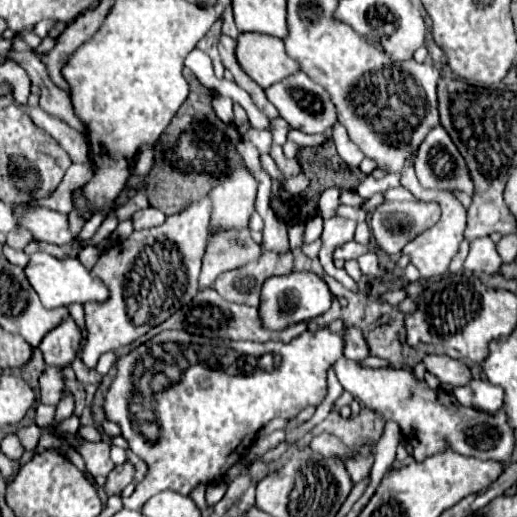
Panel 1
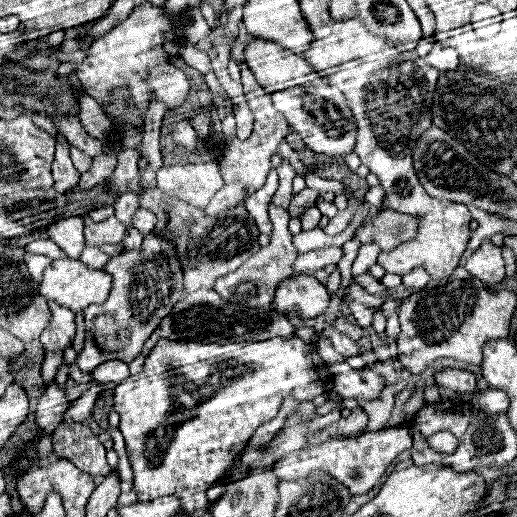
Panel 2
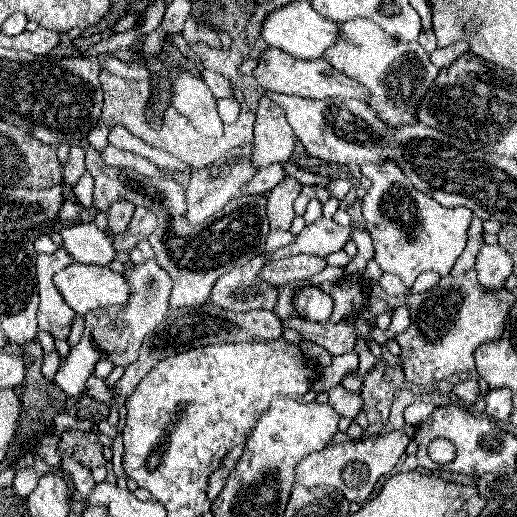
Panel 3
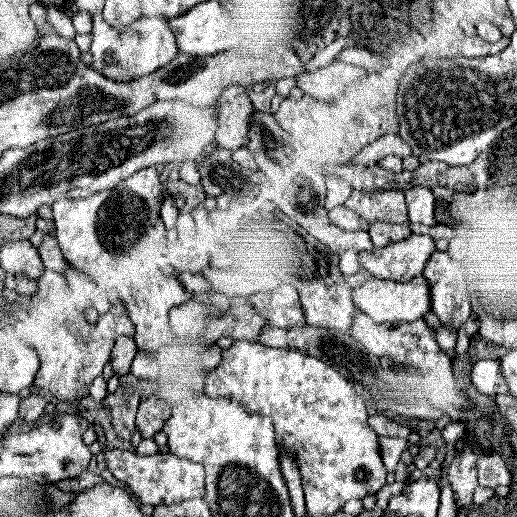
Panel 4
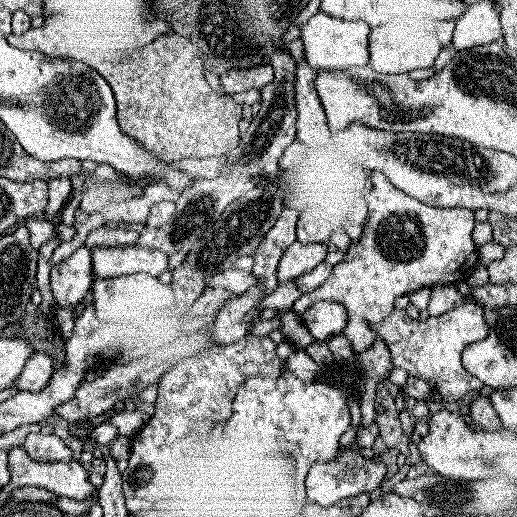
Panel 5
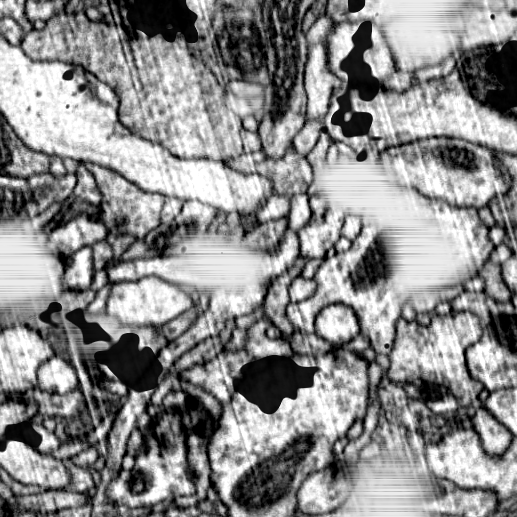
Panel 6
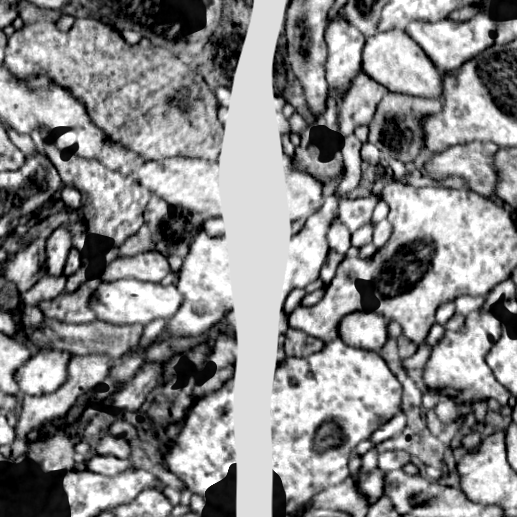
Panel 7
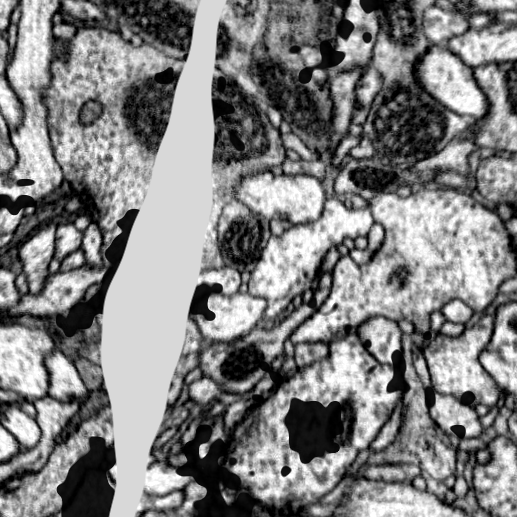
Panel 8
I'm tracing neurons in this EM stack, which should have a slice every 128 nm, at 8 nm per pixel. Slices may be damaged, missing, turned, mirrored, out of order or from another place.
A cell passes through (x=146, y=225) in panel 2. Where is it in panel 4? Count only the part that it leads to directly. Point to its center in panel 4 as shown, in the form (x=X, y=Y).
(x=345, y=220)

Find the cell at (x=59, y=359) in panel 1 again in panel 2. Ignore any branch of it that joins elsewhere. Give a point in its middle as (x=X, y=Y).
(x=57, y=337)

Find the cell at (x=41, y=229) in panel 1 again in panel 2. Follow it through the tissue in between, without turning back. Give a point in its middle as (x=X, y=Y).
(x=67, y=231)

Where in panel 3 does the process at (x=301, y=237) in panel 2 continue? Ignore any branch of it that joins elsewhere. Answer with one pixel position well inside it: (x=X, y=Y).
(x=277, y=238)

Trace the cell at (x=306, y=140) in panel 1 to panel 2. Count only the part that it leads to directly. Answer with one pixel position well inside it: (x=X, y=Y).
(x=199, y=60)

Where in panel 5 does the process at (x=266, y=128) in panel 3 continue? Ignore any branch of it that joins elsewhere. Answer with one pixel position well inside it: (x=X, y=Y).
(x=313, y=130)

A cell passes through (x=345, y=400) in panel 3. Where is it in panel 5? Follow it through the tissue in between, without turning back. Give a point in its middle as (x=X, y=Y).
(x=366, y=436)

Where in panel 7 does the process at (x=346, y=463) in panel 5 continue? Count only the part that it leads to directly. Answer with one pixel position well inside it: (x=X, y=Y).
(x=345, y=497)

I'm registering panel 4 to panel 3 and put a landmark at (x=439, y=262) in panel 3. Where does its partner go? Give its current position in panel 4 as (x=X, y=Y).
(x=86, y=258)

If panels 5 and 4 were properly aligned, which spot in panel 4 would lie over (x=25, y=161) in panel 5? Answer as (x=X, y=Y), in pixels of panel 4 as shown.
(x=483, y=167)

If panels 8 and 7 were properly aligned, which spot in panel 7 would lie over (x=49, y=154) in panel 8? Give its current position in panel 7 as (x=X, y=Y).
(x=45, y=155)

